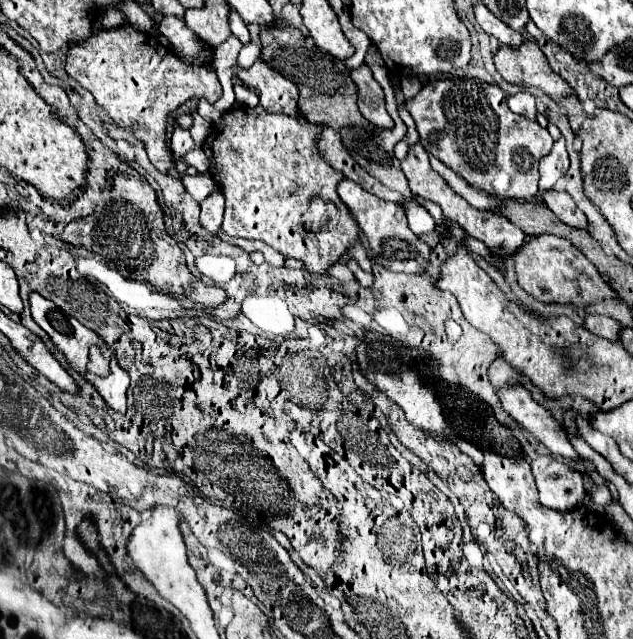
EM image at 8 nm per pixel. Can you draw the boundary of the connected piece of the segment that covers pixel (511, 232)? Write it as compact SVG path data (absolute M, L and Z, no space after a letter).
M419 143L409 149L409 155L407 155L407 159L401 163L401 169L403 169L403 173L407 175L409 187L411 187L411 191L413 191L415 195L437 203L437 205L443 209L443 215L449 217L449 219L453 219L453 221L457 221L457 223L465 229L465 233L467 233L469 237L483 241L493 257L509 259L511 255L515 255L515 251L519 251L519 247L523 247L523 241L525 241L523 231L521 231L519 227L515 227L515 225L513 225L507 217L503 217L503 215L495 215L495 213L491 213L491 211L481 211L481 209L471 207L461 195L457 195L457 193L447 185L447 181L445 181L437 171L433 171L433 167L429 165L427 151L425 151Z

